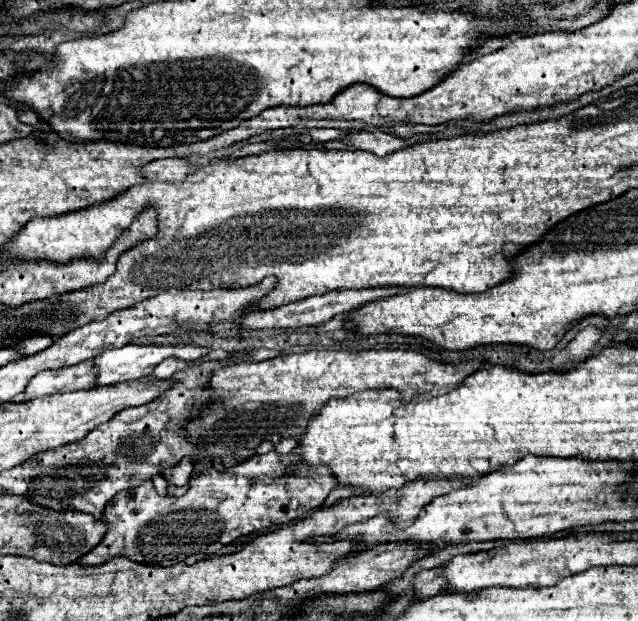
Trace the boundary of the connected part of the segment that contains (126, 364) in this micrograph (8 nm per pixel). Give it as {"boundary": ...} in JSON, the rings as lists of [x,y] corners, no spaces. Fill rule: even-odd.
{"boundary":[[[124,345],[120,349],[108,349],[94,359],[96,385],[112,385],[118,381],[140,379],[150,375],[154,367],[166,357],[178,357],[184,361],[194,361],[206,355],[208,349],[196,345],[182,347],[154,347],[154,345]]]}

